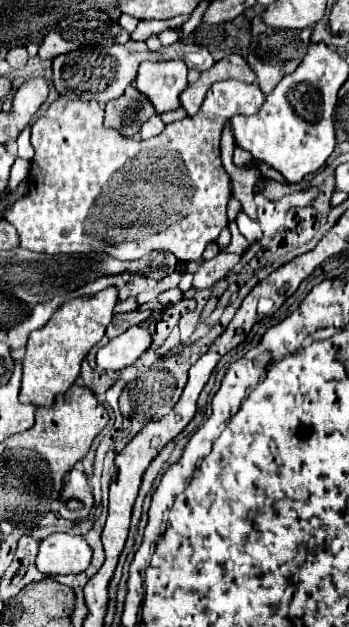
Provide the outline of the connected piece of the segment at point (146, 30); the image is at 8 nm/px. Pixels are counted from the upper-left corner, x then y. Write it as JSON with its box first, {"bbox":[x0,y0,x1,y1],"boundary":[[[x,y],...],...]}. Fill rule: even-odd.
{"bbox":[131,16,187,40],"boundary":[[[175,16],[171,20],[141,20],[139,26],[135,28],[135,32],[131,34],[133,40],[147,40],[153,34],[159,34],[167,28],[179,28],[183,22],[187,20],[187,16]]]}

